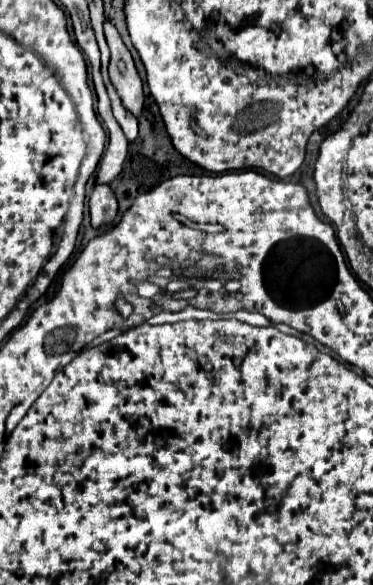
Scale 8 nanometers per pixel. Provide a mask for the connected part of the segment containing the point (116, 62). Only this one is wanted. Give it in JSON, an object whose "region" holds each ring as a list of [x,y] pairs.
{"region":[[[110,20],[104,22],[104,34],[110,46],[110,54],[112,54],[110,56],[110,80],[116,92],[120,92],[124,106],[136,116],[140,116],[142,104],[144,104],[144,92],[142,92],[142,80],[134,66],[132,54],[122,42],[116,26]]]}

